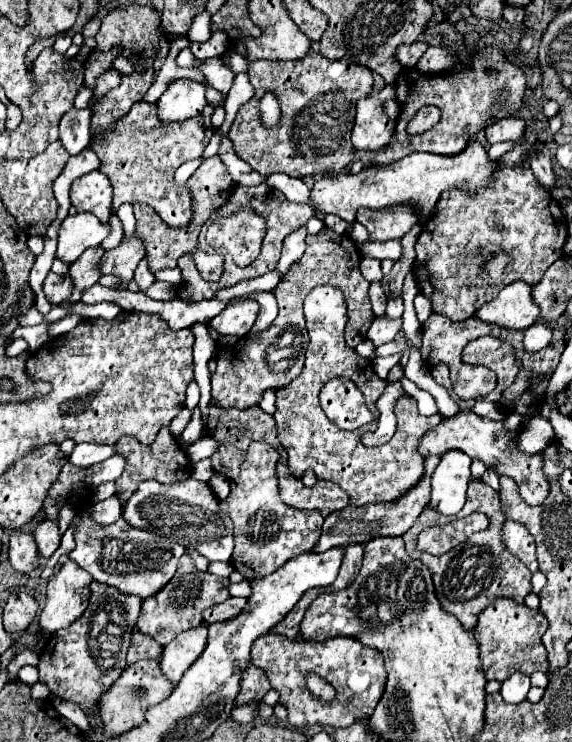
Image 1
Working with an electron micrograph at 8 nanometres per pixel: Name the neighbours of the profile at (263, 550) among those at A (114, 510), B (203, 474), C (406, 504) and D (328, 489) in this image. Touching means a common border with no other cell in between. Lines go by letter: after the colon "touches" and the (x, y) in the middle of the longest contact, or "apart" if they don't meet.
A: apart
B: apart
C: touches (320, 534)
D: touches (286, 503)

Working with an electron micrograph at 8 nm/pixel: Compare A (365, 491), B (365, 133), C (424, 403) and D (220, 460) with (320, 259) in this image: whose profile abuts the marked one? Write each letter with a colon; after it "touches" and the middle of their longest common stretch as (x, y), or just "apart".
A: touches (307, 331)
B: apart
C: apart
D: touches (233, 406)

